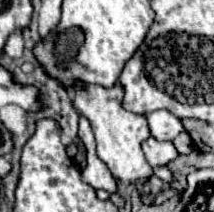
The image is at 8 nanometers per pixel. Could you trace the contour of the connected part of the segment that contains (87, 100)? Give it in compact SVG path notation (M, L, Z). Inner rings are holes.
M75 82L73 108L91 122L91 128L97 140L97 156L107 164L111 174L121 182L133 184L139 178L149 178L153 174L153 168L149 166L149 162L145 162L145 154L141 150L141 142L151 134L149 134L147 118L143 114L127 112L121 106L123 94L125 90L121 84L103 88L103 86L81 86L81 82Z

